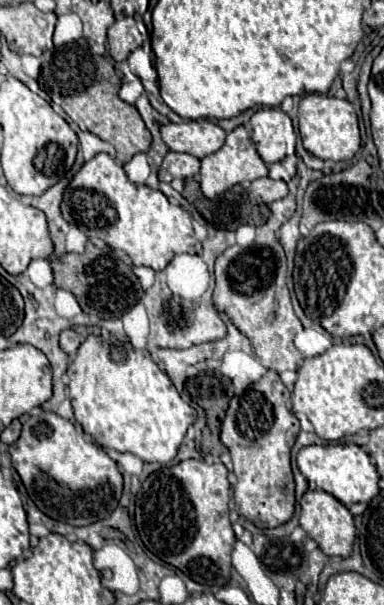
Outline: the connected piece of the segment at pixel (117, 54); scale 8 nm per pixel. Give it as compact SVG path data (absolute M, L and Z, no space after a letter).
M123 18L117 20L109 30L107 30L107 42L109 42L109 54L113 60L121 62L127 60L127 56L137 48L137 28L133 18Z

